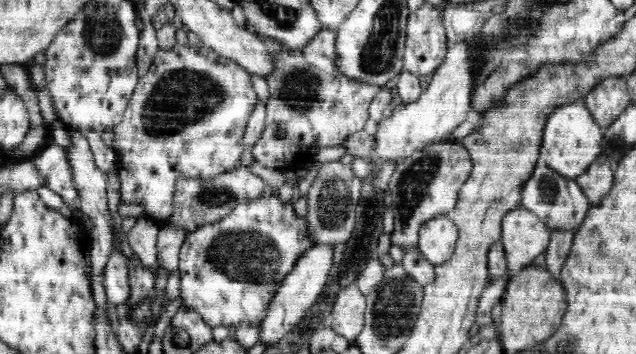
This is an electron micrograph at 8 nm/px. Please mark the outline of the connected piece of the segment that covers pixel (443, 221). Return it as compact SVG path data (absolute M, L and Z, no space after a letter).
M447 215L436 216L423 223L419 229L419 245L424 258L434 267L451 259L455 251L459 231Z

